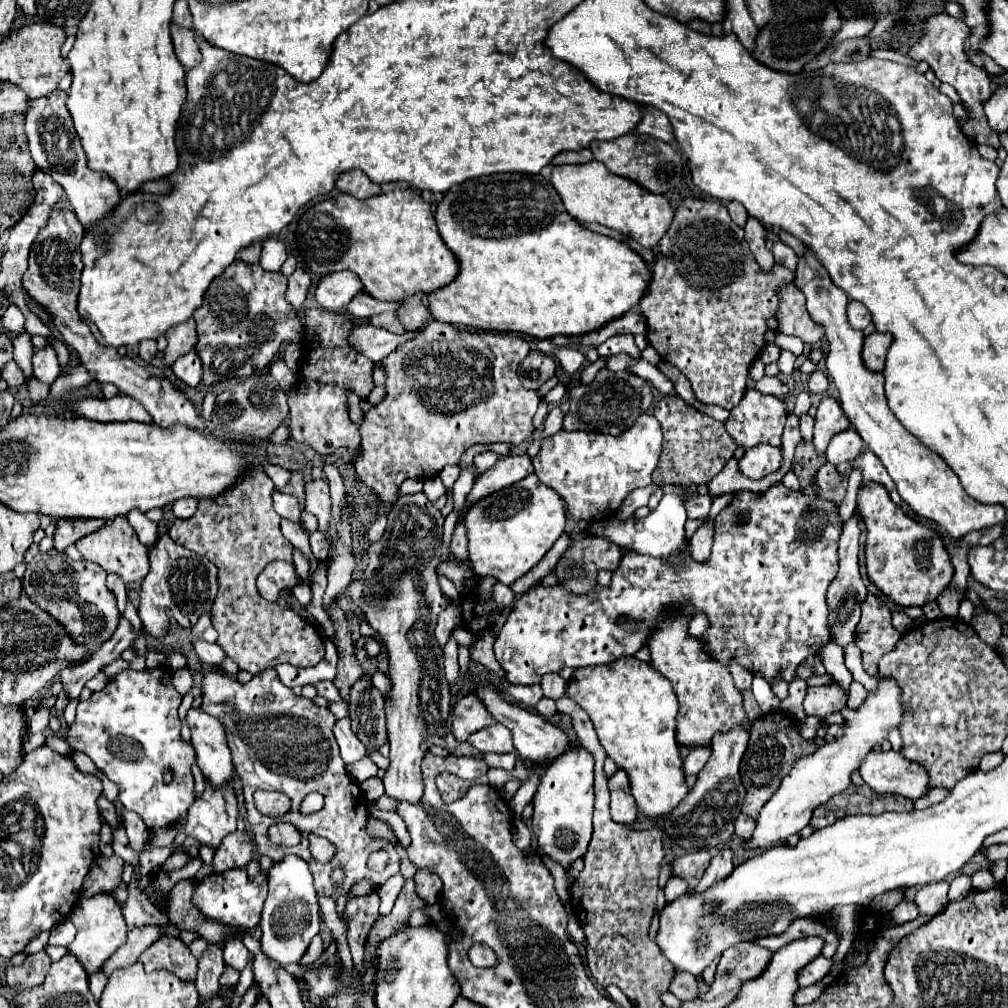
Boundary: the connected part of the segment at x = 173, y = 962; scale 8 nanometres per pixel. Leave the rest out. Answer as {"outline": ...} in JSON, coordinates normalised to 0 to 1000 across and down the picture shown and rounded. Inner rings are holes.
{"outline":[[[162,929],[156,933],[138,948],[138,954],[144,956],[146,964],[168,962],[184,974],[193,974],[195,950],[188,944],[186,937],[174,929]]]}

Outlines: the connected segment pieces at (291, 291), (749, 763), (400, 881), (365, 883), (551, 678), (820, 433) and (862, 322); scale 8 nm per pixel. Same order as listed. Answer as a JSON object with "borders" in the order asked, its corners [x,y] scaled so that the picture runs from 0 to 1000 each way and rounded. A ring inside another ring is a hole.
{"borders":[[[[295,266],[289,274],[287,274],[287,286],[285,286],[285,298],[289,298],[289,302],[293,304],[295,310],[299,310],[301,306],[301,300],[303,300],[303,294],[307,290],[311,282],[311,276],[305,268],[301,266]]],[[[767,706],[767,708],[759,708],[759,710],[751,712],[745,720],[743,740],[735,754],[735,776],[741,784],[735,806],[749,813],[755,800],[771,786],[777,770],[781,770],[781,766],[787,762],[787,756],[793,754],[793,750],[801,750],[809,744],[811,744],[809,736],[797,734],[793,730],[791,718],[779,706]]],[[[397,866],[392,867],[376,881],[376,891],[378,891],[378,899],[376,899],[376,905],[378,909],[382,909],[384,905],[388,905],[390,901],[390,895],[393,894],[397,884],[400,881],[402,872]]],[[[356,873],[348,879],[348,889],[364,889],[368,885],[372,885],[372,879],[368,877],[368,873]]],[[[543,669],[543,671],[539,671],[539,675],[537,675],[537,683],[539,683],[539,688],[541,688],[543,692],[553,694],[553,692],[557,692],[557,690],[561,688],[563,677],[561,677],[555,669]]],[[[818,393],[811,405],[811,413],[809,413],[809,429],[807,429],[807,440],[809,440],[809,446],[814,450],[818,448],[822,437],[830,431],[830,429],[836,429],[844,423],[844,419],[840,417],[834,401],[824,395],[824,393]]],[[[842,300],[840,312],[842,312],[842,321],[850,327],[856,327],[864,321],[864,312],[860,312],[860,306],[852,300]]]]}

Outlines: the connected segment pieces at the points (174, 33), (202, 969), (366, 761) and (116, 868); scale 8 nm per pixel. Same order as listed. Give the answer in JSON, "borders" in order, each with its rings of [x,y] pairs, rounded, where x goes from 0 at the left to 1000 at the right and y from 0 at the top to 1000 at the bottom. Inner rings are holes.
{"borders":[[[[170,24],[170,38],[172,38],[174,54],[180,60],[180,63],[186,69],[195,65],[199,60],[199,52],[197,52],[193,30],[186,30],[186,28],[178,28],[176,24]]],[[[207,937],[201,948],[197,950],[197,964],[195,964],[195,984],[199,988],[199,994],[209,994],[211,986],[217,982],[217,968],[223,960],[221,942],[215,937]]],[[[360,752],[360,754],[344,760],[344,766],[350,770],[352,776],[360,776],[360,774],[364,774],[364,772],[374,770],[374,764],[376,764],[376,762],[374,762],[374,758],[372,758],[368,752]]],[[[110,849],[106,853],[94,853],[90,865],[86,867],[82,875],[80,889],[90,891],[96,887],[112,887],[120,879],[120,865],[122,865],[122,853],[118,849]]]]}

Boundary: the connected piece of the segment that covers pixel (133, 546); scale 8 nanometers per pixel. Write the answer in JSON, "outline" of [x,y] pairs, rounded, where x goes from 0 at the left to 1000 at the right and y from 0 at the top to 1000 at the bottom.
{"outline":[[[114,514],[114,516],[106,518],[102,524],[92,528],[90,532],[84,532],[74,542],[82,550],[84,556],[98,560],[104,567],[118,569],[118,573],[124,579],[140,577],[148,567],[148,546],[138,538],[134,526],[128,522],[128,518],[124,514]]]}

